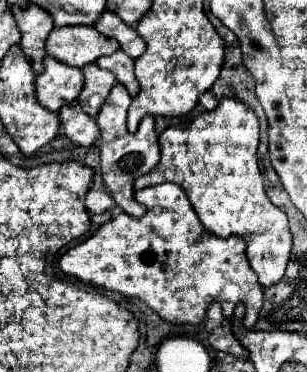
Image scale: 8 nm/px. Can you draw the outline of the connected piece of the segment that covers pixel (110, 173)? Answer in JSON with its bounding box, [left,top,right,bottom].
[96,83,160,219]

